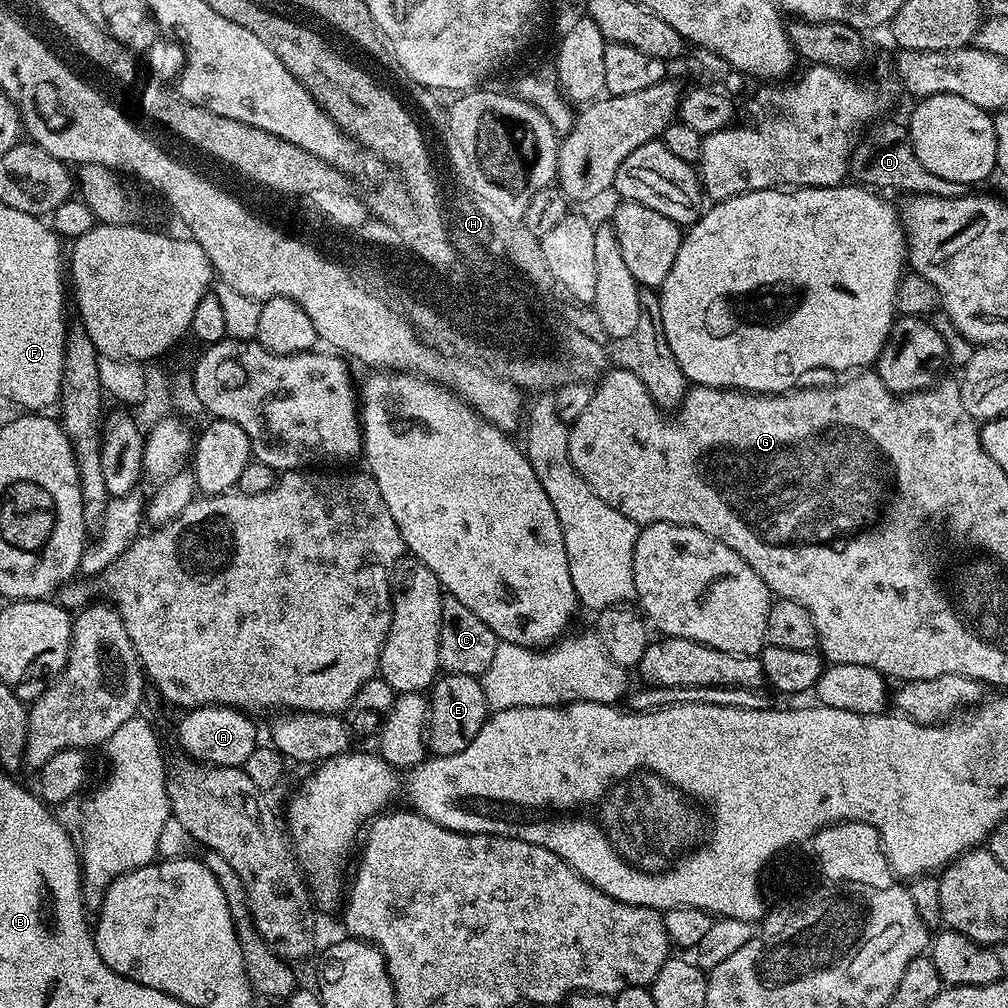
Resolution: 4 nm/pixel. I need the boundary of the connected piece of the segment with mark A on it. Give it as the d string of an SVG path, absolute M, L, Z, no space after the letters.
M207 704L205 708L185 711L176 728L176 740L185 748L191 759L201 764L213 764L223 768L239 768L254 754L258 746L256 724L251 715L238 708L226 708L222 704Z

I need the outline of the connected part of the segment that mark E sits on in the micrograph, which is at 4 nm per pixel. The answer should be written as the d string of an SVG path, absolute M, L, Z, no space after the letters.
M453 672L441 675L430 689L427 747L438 756L449 756L458 754L458 750L466 750L466 746L470 746L478 730L482 730L489 715L490 709L484 693L484 685L477 677Z

